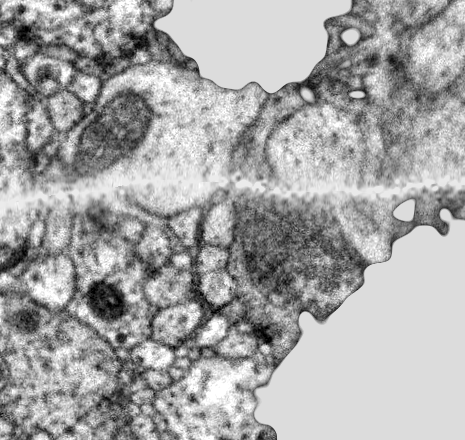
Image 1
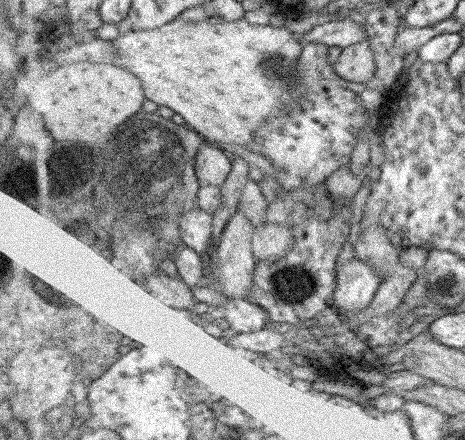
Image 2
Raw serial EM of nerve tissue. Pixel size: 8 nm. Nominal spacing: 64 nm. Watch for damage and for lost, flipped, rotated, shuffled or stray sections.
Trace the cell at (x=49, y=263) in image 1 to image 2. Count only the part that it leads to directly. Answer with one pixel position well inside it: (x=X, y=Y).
(x=355, y=286)

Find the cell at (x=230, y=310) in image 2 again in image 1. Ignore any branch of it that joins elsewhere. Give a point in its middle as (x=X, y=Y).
(x=153, y=355)

